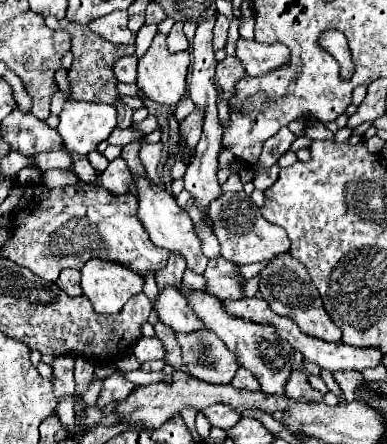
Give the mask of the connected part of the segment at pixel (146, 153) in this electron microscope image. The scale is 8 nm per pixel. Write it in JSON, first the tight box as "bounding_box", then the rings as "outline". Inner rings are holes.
{"bounding_box":[140,143,165,189],"outline":[[[144,143],[140,147],[140,161],[146,169],[146,173],[151,180],[160,188],[165,189],[163,179],[157,173],[158,161],[160,161],[160,151],[162,151],[162,143],[156,143],[156,145],[150,145],[150,143]]]}

